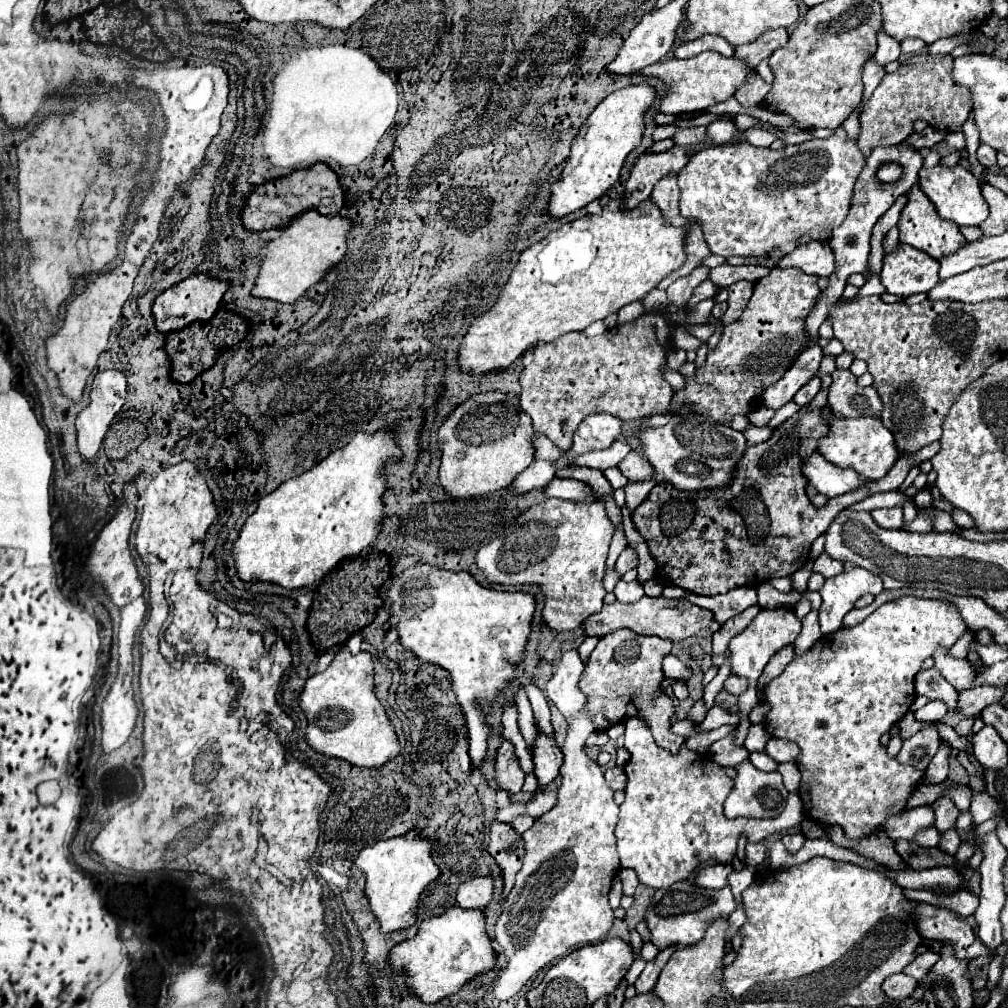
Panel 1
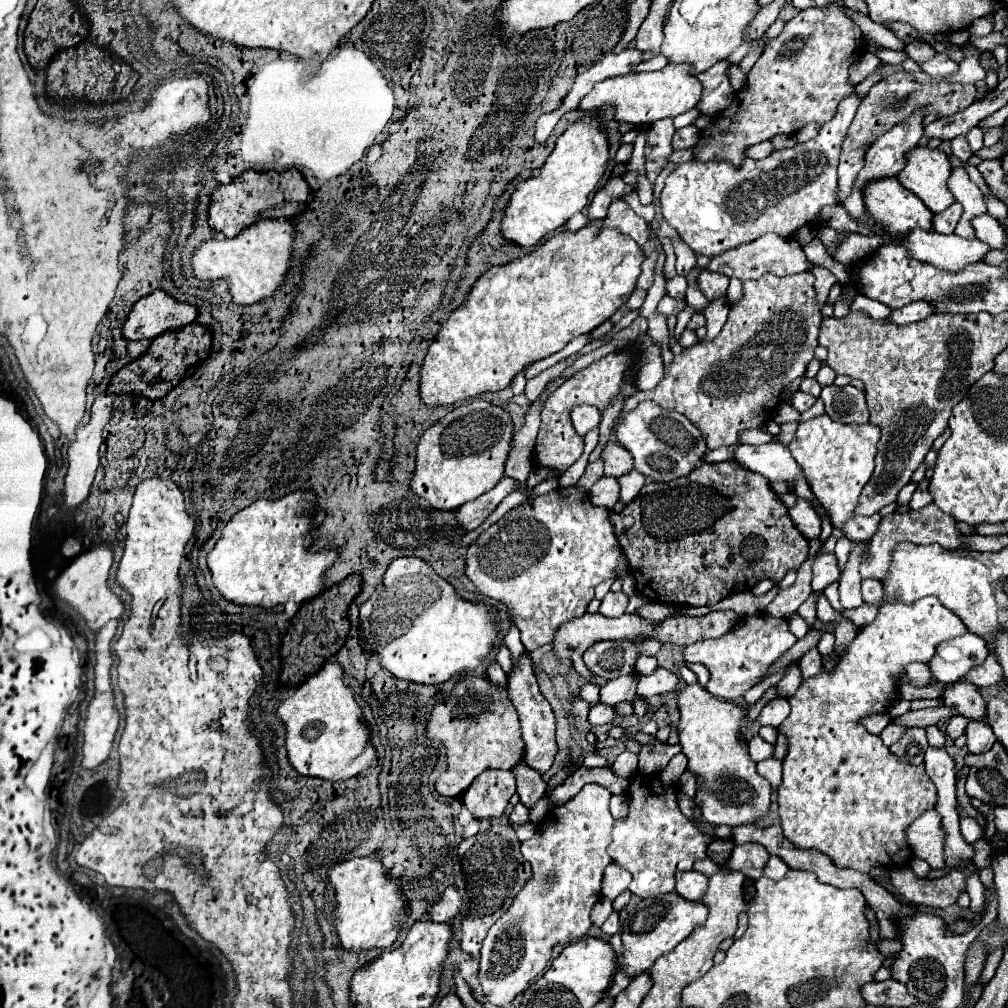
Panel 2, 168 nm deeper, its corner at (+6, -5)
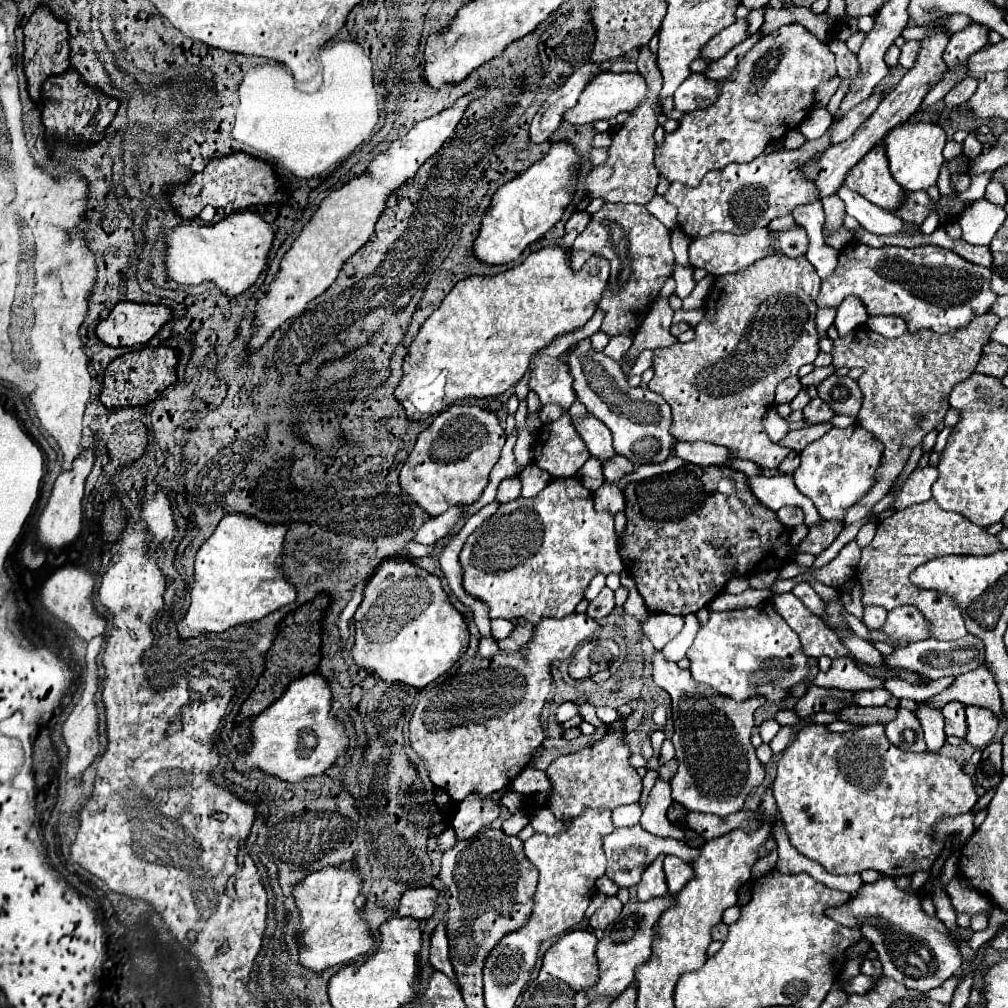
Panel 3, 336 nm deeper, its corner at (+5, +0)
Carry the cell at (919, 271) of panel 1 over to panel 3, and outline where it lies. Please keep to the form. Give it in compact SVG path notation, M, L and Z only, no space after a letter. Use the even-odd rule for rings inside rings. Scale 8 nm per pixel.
M850 243L840 251L836 271L830 275L830 279L826 279L826 283L822 281L818 307L838 307L844 297L858 295L864 301L870 315L898 315L906 319L908 331L912 333L920 329L948 333L958 327L966 327L974 319L974 315L982 315L994 305L998 295L990 289L990 281L992 281L992 269L976 263L968 263L954 251L936 245L924 245L914 249L886 245L876 249L862 243Z

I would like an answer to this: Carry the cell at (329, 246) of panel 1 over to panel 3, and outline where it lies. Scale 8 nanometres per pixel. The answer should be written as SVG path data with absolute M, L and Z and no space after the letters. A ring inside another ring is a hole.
M240 211L238 215L228 215L222 219L222 223L214 225L180 225L174 231L164 233L168 249L166 249L166 273L170 279L186 285L202 283L202 281L214 281L222 293L228 297L236 297L244 291L248 291L262 271L268 265L268 253L274 243L274 229L270 223L266 223L258 213L254 211Z

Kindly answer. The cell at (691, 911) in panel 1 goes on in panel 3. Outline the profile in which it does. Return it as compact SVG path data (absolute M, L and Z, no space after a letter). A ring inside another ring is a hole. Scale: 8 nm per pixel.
M664 895L664 897L654 897L650 901L638 901L638 903L626 903L620 917L604 931L604 939L598 943L596 947L596 957L598 957L598 965L600 965L600 981L594 989L588 991L588 997L594 999L598 995L610 995L616 997L620 995L636 977L636 969L646 963L652 955L652 941L656 939L656 923L662 917L662 913L666 909L670 909L674 905L674 897L672 895Z

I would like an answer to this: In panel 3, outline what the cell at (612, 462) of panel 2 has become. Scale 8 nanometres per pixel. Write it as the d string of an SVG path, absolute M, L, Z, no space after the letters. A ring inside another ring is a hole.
M588 415L584 419L572 419L572 423L580 433L580 437L586 441L592 457L600 459L602 463L616 457L616 451L612 447L612 435L600 419L594 419L594 415Z

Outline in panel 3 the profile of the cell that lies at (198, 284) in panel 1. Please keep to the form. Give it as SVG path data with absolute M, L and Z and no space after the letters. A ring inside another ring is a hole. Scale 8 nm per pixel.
M122 301L104 321L100 321L96 335L112 347L142 345L148 343L170 319L172 309L168 305Z

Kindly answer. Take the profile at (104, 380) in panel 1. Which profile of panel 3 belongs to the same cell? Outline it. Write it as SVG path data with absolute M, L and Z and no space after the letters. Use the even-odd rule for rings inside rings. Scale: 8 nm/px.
M82 449L82 453L74 459L72 463L72 469L70 471L64 471L60 473L60 477L56 479L54 483L54 489L52 489L52 495L38 519L38 541L40 545L44 545L46 549L52 549L52 551L58 551L66 545L70 545L80 529L82 529L82 499L84 499L84 485L86 485L86 479L92 471L96 463L96 453L92 449Z

